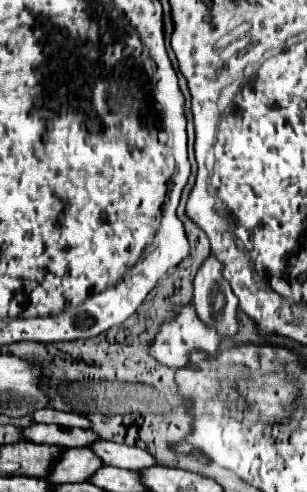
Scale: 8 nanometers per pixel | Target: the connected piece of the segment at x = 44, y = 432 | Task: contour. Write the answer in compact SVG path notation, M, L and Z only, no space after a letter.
M35 423L31 427L25 427L23 431L25 441L39 443L39 445L61 445L61 447L89 447L89 441L95 441L97 435L89 429L71 429L61 425L41 425Z

